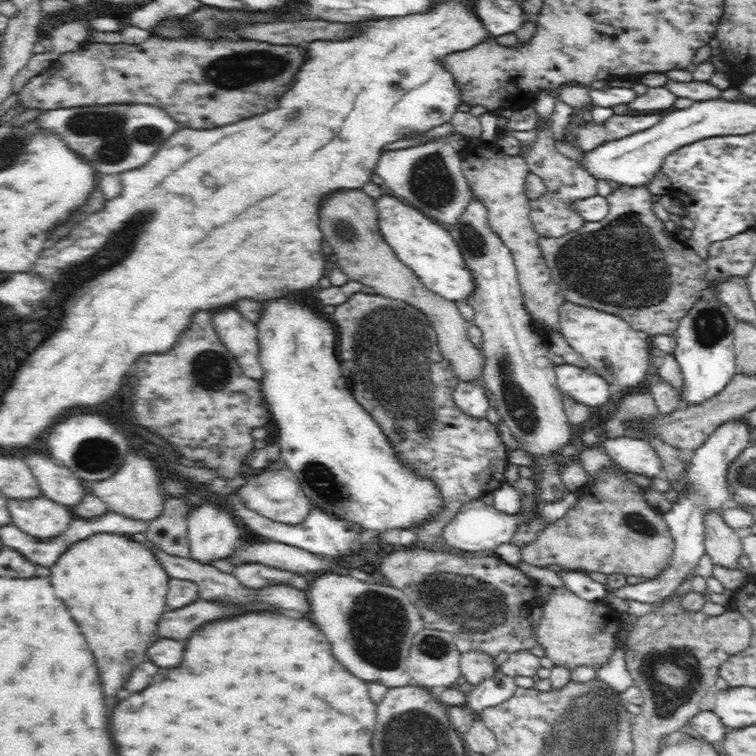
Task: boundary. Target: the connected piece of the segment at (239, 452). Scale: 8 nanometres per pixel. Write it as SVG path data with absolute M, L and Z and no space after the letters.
M198 310L198 312L194 314L194 318L192 318L190 326L188 326L184 332L178 334L174 346L168 348L166 352L156 352L156 354L144 354L144 356L140 356L138 362L136 362L136 376L138 376L138 382L136 382L136 396L134 396L134 402L136 402L136 404L134 404L134 422L136 422L136 424L150 428L152 432L156 432L156 435L162 434L164 440L170 442L176 450L184 452L186 458L190 458L190 460L202 460L202 462L206 464L206 468L218 468L216 472L218 472L222 478L234 478L234 476L242 470L242 466L244 466L244 462L242 462L244 456L248 454L248 450L255 448L255 446L252 446L252 442L254 442L255 439L250 436L250 430L256 428L256 426L263 427L270 419L270 411L264 401L260 381L244 375L236 359L234 359L230 351L228 351L222 344L220 338L218 338L214 330L214 325L212 325L211 311Z

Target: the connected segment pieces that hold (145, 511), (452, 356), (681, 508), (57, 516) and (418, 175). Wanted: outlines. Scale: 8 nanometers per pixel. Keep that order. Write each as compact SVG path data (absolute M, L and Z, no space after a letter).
M132 447L124 458L124 464L112 476L102 481L86 481L84 484L94 497L104 502L108 510L138 521L154 521L165 508L165 496L158 485L157 461L145 457Z
M354 188L354 194L334 194L334 198L326 202L326 210L322 210L321 231L323 238L333 248L332 259L340 264L339 268L347 274L350 281L360 281L373 288L380 296L407 302L422 311L437 334L441 354L450 360L456 376L460 380L480 380L486 360L466 337L468 323L454 301L447 300L424 286L415 272L402 263L390 245L384 241L378 230L375 198L366 195L360 188Z
M736 418L730 423L724 423L712 435L703 446L695 450L694 457L689 462L685 480L687 480L687 493L679 494L680 500L673 504L672 510L664 514L663 520L674 537L675 548L666 569L660 570L654 580L636 584L626 584L614 589L616 596L620 598L632 598L643 603L660 603L664 598L674 595L677 588L690 576L694 575L700 556L704 556L704 517L707 511L716 511L730 498L731 489L727 484L727 472L729 466L742 450L751 445L750 428L744 420Z
M42 493L38 498L26 499L25 501L8 497L7 503L11 522L31 537L42 538L42 540L58 537L58 534L62 534L68 528L70 520L74 517L74 512L70 508L50 501Z
M453 133L439 141L389 150L381 154L374 170L394 192L394 197L404 198L411 207L445 227L452 226L458 222L473 198L460 170L461 160L458 155L466 143L464 135Z

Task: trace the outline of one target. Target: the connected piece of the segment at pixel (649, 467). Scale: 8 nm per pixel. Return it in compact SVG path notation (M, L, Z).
M636 438L605 439L598 448L604 449L623 470L653 479L662 473L661 460L654 448Z

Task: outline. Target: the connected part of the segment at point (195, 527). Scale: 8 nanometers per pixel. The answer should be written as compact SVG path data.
M200 502L196 506L191 504L186 522L191 558L202 562L202 564L210 564L212 560L228 558L238 547L241 529L236 523L236 516L230 508L219 506L214 502Z

